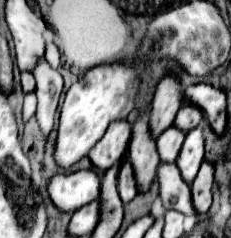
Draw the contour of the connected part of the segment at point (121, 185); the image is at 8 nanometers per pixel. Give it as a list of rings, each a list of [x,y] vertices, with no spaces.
[[[128,159],[120,165],[120,173],[118,173],[118,193],[120,193],[120,199],[124,203],[132,201],[134,195],[138,193],[136,177],[134,177],[134,171],[132,171],[132,165],[128,163]]]

